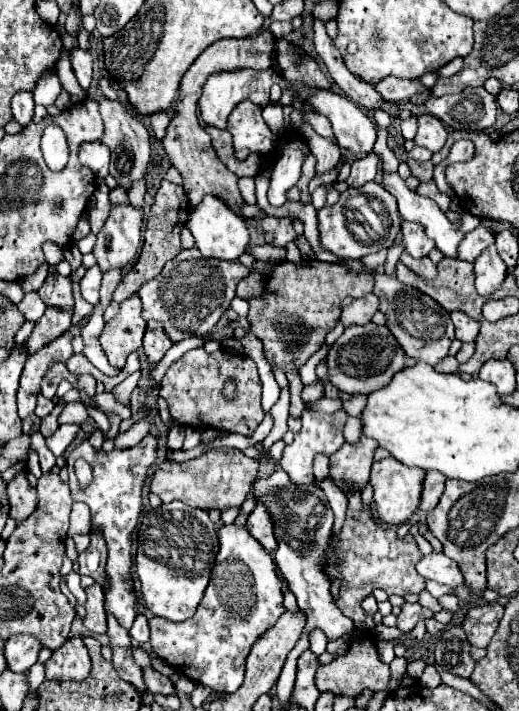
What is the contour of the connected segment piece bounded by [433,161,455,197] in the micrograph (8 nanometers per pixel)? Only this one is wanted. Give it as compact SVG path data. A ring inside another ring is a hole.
M441 161L437 167L435 167L435 183L437 183L437 187L439 187L439 191L441 193L445 193L445 195L449 195L449 197L453 197L455 193L453 193L453 189L447 185L447 181L445 181L445 161Z

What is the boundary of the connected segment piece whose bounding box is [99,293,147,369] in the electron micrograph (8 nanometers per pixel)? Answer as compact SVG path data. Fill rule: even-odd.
M137 293L121 303L117 317L105 323L105 329L99 337L101 347L113 367L123 367L127 355L141 347L147 323L141 319L141 299Z

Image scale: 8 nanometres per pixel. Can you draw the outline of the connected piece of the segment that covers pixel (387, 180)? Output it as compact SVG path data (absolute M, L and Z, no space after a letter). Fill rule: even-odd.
M383 173L383 187L397 199L399 213L403 215L403 219L405 219L405 221L417 221L417 223L421 223L421 225L425 227L425 233L429 235L429 239L435 241L435 247L437 247L445 257L457 257L457 247L459 247L461 239L463 239L469 231L473 231L475 227L481 225L481 219L479 219L479 217L473 217L473 215L469 215L469 213L461 213L461 223L455 225L453 221L449 221L449 219L445 217L445 213L439 209L437 203L433 203L431 199L421 197L421 195L417 195L415 191L407 189L405 181L403 181L397 173L393 173L393 175L385 175L385 173Z

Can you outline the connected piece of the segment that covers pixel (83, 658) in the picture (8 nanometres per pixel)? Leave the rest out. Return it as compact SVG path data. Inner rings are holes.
M71 637L53 651L51 659L45 661L45 677L51 681L81 681L91 671L89 653L79 637Z

